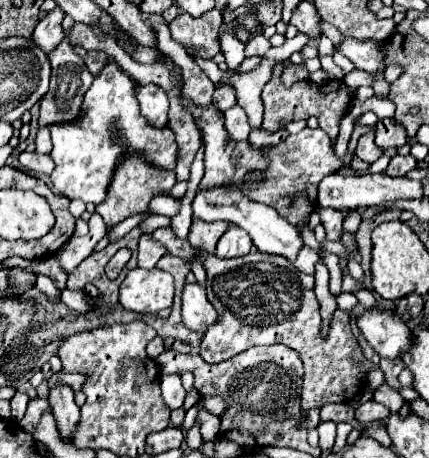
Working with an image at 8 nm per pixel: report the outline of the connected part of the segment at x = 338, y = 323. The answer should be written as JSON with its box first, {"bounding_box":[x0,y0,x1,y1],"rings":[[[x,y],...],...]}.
{"bounding_box":[200,249,378,407],"rings":[[[256,249],[246,257],[236,259],[206,255],[204,269],[208,275],[206,293],[218,311],[218,321],[204,333],[200,345],[200,357],[204,361],[220,363],[256,345],[288,345],[298,351],[304,363],[302,401],[310,401],[312,407],[354,401],[364,389],[368,373],[378,369],[378,365],[362,355],[358,341],[350,331],[348,311],[336,309],[330,319],[328,335],[322,337],[320,303],[314,295],[314,275],[298,271],[286,257],[268,255]]]}

